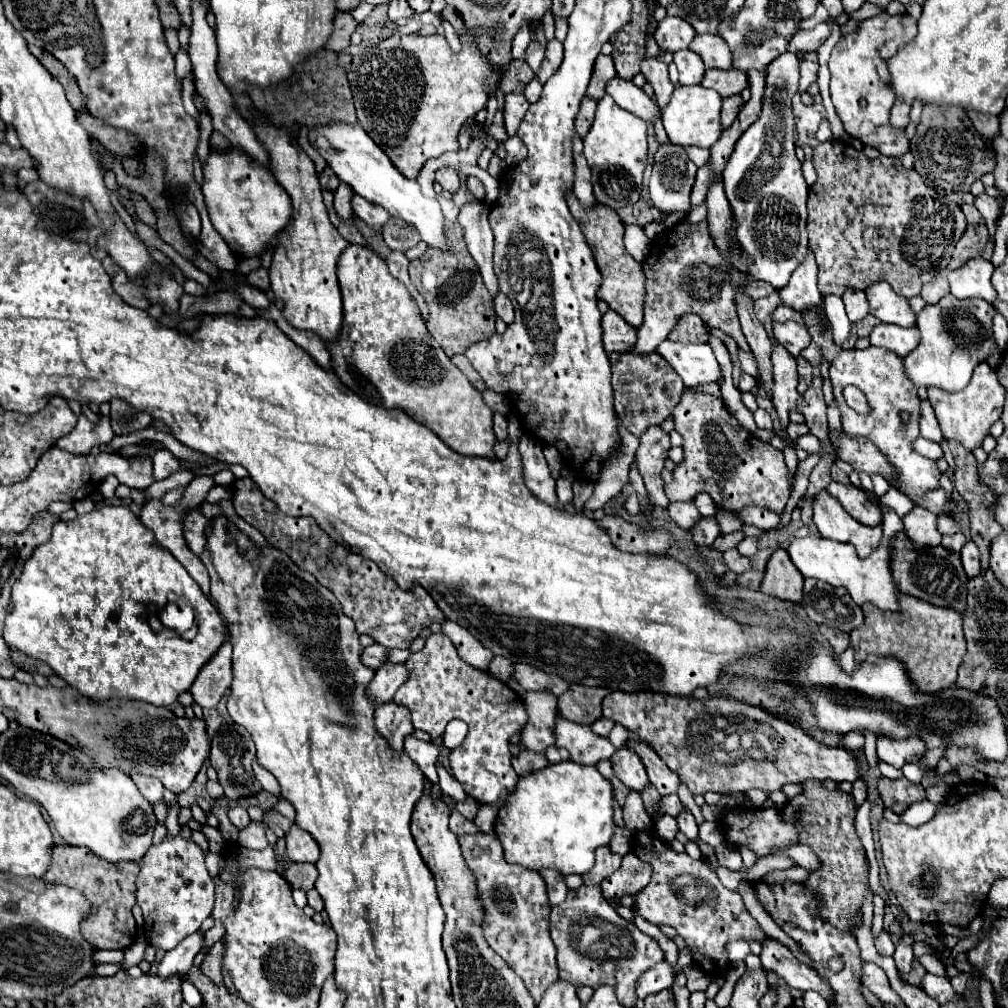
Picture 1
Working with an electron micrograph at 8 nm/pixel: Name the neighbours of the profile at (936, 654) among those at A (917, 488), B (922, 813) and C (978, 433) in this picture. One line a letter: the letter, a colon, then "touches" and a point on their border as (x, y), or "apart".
A: apart
B: apart
C: apart

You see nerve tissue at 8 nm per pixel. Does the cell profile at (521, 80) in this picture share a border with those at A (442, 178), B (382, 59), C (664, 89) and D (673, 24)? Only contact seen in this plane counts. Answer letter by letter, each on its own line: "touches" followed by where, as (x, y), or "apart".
A: apart
B: touches (500, 79)
C: apart
D: apart

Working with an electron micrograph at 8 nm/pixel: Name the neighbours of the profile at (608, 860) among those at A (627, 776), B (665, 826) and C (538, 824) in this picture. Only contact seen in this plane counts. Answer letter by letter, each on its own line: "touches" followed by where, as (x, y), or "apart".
A: apart
B: apart
C: touches (595, 858)

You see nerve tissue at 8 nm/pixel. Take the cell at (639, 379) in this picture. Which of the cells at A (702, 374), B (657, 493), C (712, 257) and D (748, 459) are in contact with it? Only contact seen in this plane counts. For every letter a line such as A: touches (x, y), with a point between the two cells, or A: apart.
A: touches (672, 368)
B: touches (649, 428)
C: touches (641, 354)
D: touches (678, 403)

